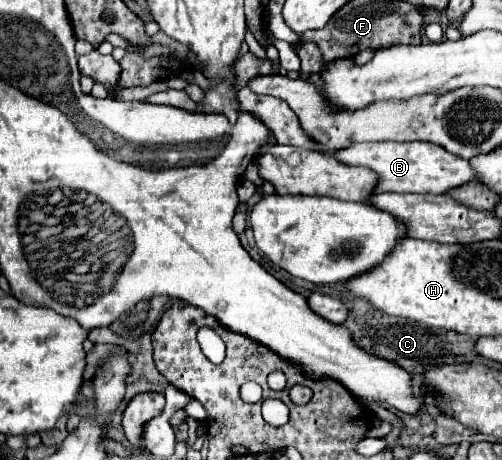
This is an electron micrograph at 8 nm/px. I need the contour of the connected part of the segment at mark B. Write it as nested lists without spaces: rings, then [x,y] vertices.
[[[381,141],[381,143],[355,143],[347,149],[335,151],[335,159],[345,165],[367,167],[377,173],[375,193],[447,193],[453,187],[459,187],[467,181],[475,179],[475,171],[471,171],[469,161],[445,151],[441,145],[427,141]]]

